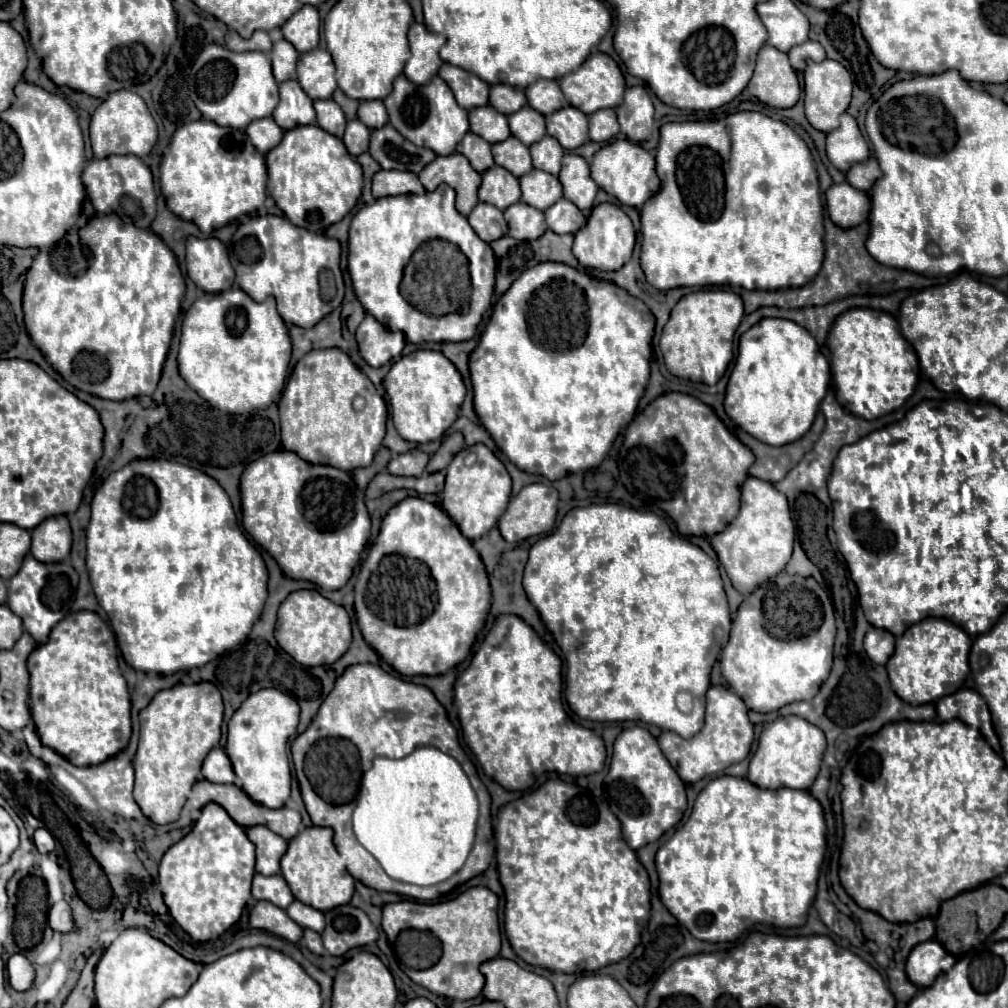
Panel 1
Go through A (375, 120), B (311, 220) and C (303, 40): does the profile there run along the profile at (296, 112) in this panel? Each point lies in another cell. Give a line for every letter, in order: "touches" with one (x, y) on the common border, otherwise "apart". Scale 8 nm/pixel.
A: apart
B: touches (299, 125)
C: apart

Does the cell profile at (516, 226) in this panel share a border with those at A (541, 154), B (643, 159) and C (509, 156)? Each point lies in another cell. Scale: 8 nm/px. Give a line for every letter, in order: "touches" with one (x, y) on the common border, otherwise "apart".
A: apart
B: apart
C: apart

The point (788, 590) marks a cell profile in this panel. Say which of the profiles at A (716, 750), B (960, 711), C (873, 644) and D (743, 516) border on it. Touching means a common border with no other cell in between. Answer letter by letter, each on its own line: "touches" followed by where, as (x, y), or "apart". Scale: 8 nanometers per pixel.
A: touches (738, 696)
B: apart
C: apart
D: touches (763, 582)

